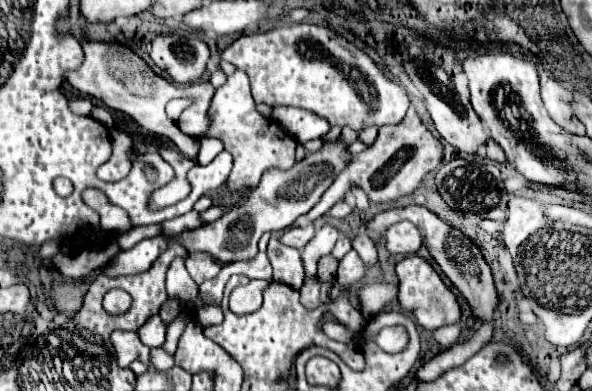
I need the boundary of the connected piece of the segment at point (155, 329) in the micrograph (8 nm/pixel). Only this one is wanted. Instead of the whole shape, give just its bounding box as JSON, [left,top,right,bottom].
[139,316,167,348]

